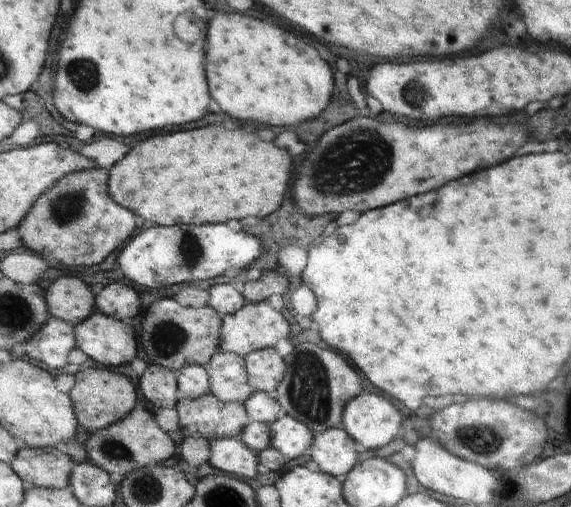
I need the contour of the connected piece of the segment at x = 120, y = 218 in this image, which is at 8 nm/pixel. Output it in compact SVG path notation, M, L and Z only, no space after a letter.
M99 166L73 171L73 175L59 179L33 203L32 211L17 227L23 248L41 255L48 266L60 268L73 265L73 269L81 269L83 265L84 269L105 261L113 249L121 247L131 237L137 225L137 215L109 197L107 181L109 173Z

